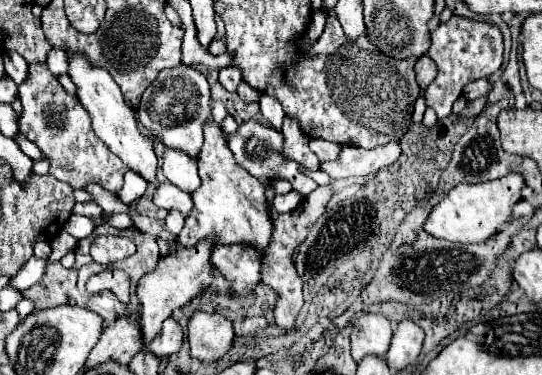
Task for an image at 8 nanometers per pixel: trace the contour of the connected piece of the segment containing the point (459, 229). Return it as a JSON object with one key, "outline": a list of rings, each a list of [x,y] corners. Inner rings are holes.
{"outline":[[[510,173],[506,177],[486,181],[486,183],[460,183],[456,185],[438,205],[432,207],[428,221],[424,223],[424,229],[446,241],[454,243],[484,243],[490,237],[496,235],[498,227],[502,227],[512,217],[512,207],[522,201],[522,189],[526,187],[524,177],[520,173]]]}

